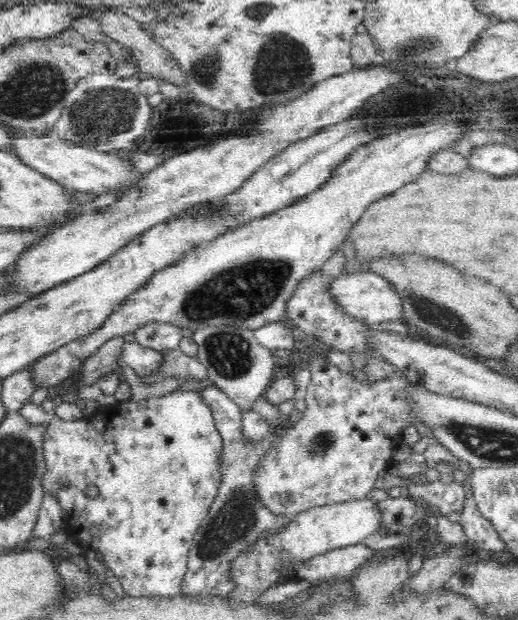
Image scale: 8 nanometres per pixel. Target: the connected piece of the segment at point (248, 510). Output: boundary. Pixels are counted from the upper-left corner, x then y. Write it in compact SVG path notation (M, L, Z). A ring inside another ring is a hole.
M213 386L204 390L205 398L214 411L216 425L224 439L221 463L222 482L212 501L206 518L198 525L191 542L183 590L188 593L214 591L223 596L230 594L238 583L234 579L234 564L244 554L254 552L260 540L282 534L296 520L290 513L274 513L258 493L258 474L265 466L269 455L282 444L282 430L273 429L264 440L254 441L244 431L244 413L224 392Z

